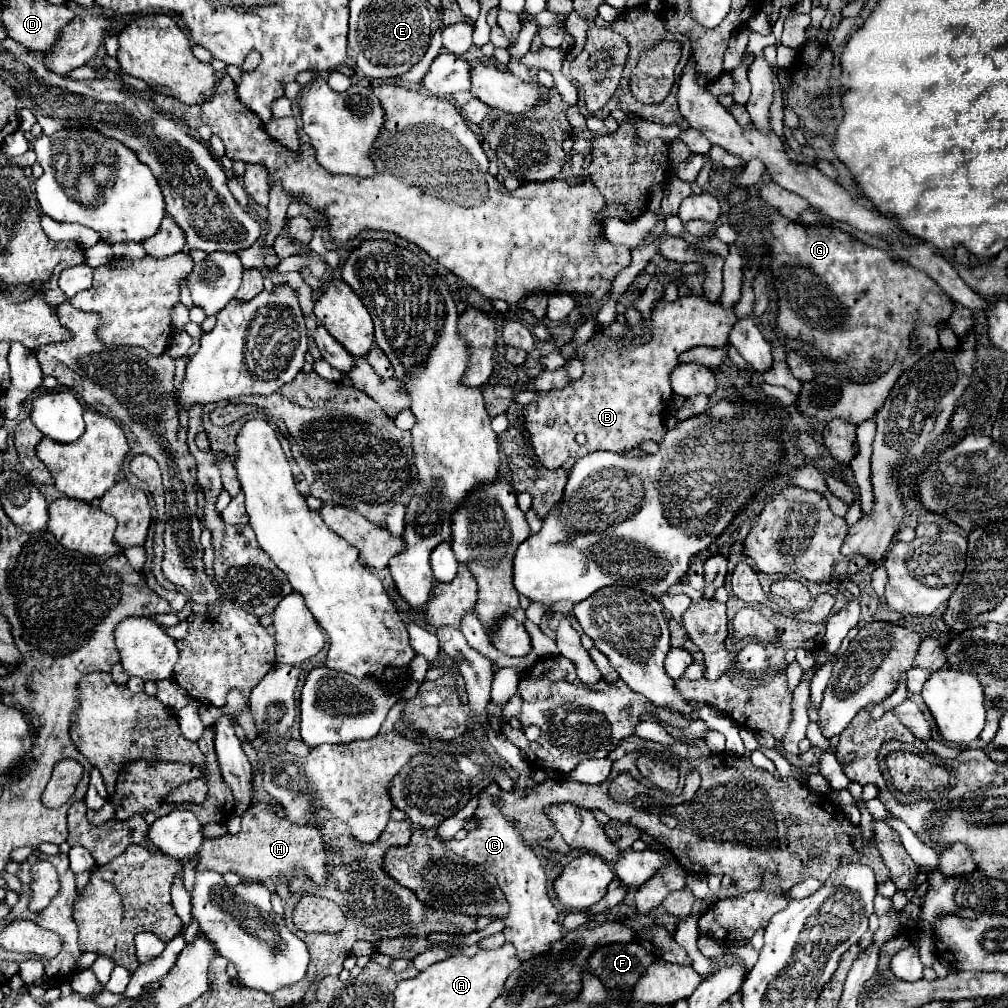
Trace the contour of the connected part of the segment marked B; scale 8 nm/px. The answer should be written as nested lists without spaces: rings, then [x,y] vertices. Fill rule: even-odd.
[[[689,295],[689,297],[679,297],[673,303],[657,301],[653,305],[651,313],[651,327],[645,327],[643,323],[635,327],[619,325],[617,321],[605,329],[599,329],[589,343],[581,345],[577,351],[577,357],[585,357],[585,373],[581,379],[571,381],[563,391],[549,391],[541,393],[537,403],[531,403],[525,407],[525,427],[531,435],[531,445],[539,461],[547,469],[557,469],[561,467],[569,457],[575,455],[587,455],[587,451],[597,451],[597,449],[617,449],[617,447],[635,447],[643,441],[661,441],[665,431],[661,427],[661,419],[665,415],[665,409],[669,407],[669,401],[673,397],[671,389],[671,371],[679,365],[679,355],[687,349],[707,345],[707,347],[723,347],[727,343],[727,337],[731,333],[731,327],[735,325],[737,317],[733,309],[725,309],[719,303],[709,303],[703,297]],[[651,333],[649,343],[635,343],[637,335]],[[577,433],[587,435],[585,445],[577,445],[575,437]]]

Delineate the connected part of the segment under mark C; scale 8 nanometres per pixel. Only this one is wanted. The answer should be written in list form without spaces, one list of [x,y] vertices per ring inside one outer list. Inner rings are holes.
[[[481,789],[477,797],[479,797],[479,805],[475,809],[477,827],[463,841],[451,839],[447,847],[469,861],[483,865],[499,881],[499,887],[503,889],[507,903],[511,907],[509,915],[505,917],[503,935],[507,943],[515,945],[517,957],[525,961],[545,953],[555,941],[563,937],[561,923],[557,921],[559,911],[555,909],[547,893],[547,877],[543,871],[543,863],[531,851],[531,847],[525,845],[517,825],[501,813],[501,809],[495,805],[495,797],[485,793],[485,789]]]

